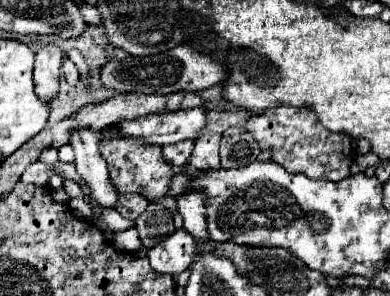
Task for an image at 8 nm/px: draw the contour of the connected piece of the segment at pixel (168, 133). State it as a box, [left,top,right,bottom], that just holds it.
[117,107,207,145]

